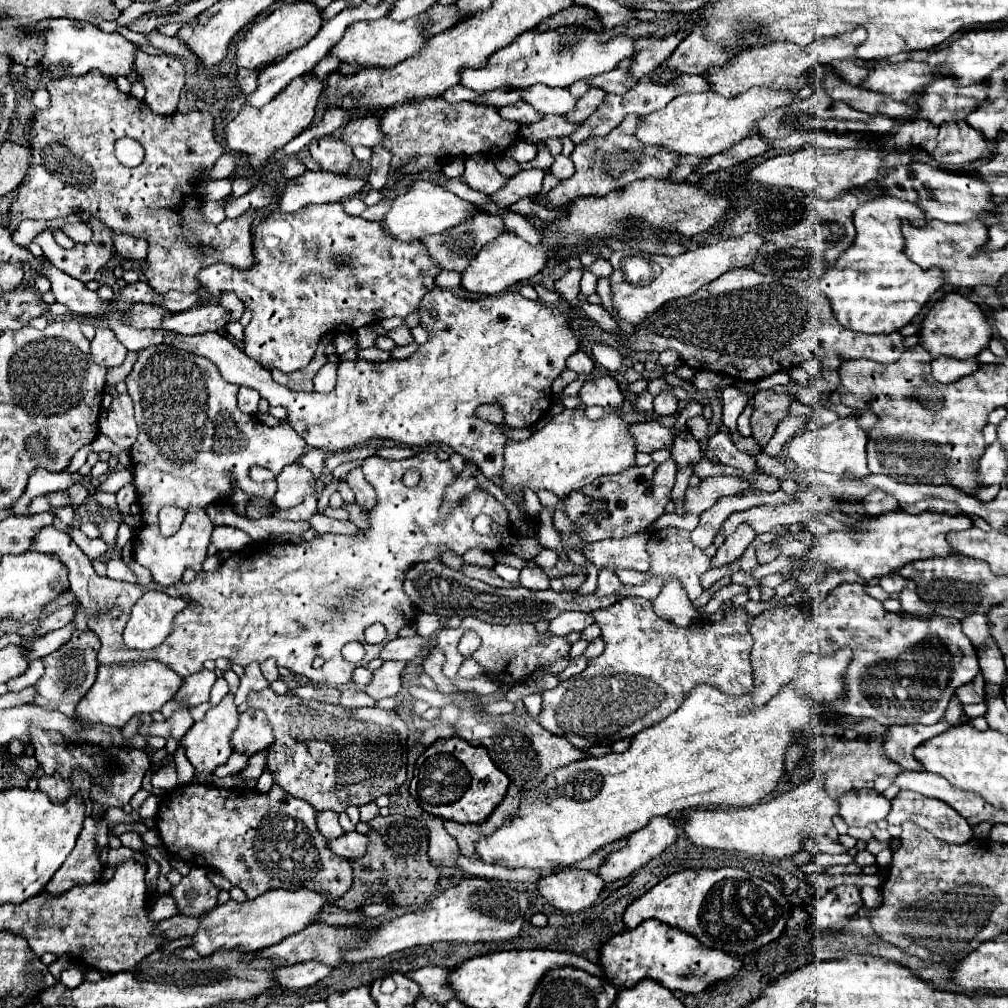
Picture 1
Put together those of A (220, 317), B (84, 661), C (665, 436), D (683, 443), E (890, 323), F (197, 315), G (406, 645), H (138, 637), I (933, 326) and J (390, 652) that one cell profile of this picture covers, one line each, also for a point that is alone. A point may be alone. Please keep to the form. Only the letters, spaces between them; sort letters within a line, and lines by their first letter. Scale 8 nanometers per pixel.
A F
B
C
D
E
G J
H
I

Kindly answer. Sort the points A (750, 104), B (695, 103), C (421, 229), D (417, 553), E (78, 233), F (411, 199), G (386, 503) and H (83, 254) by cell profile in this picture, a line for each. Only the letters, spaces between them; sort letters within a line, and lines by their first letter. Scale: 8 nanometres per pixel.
A B
C F
D G
E
H

